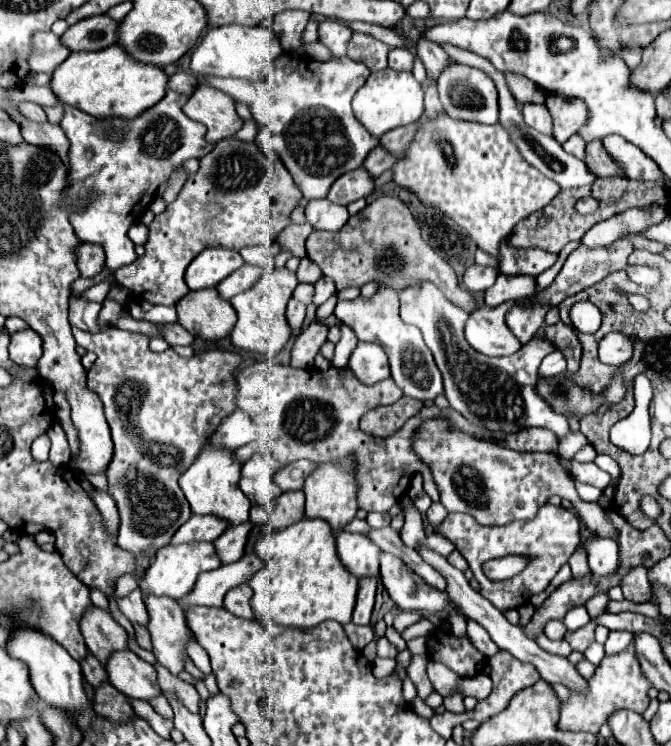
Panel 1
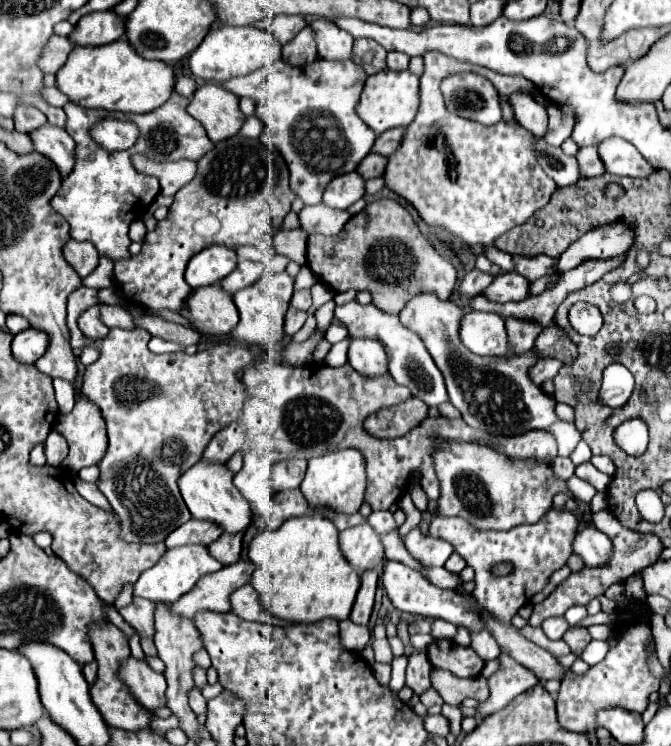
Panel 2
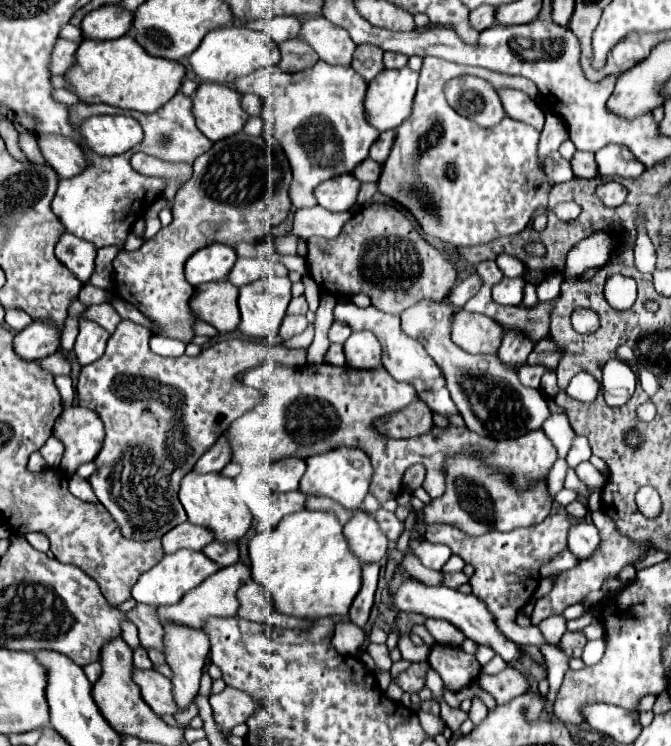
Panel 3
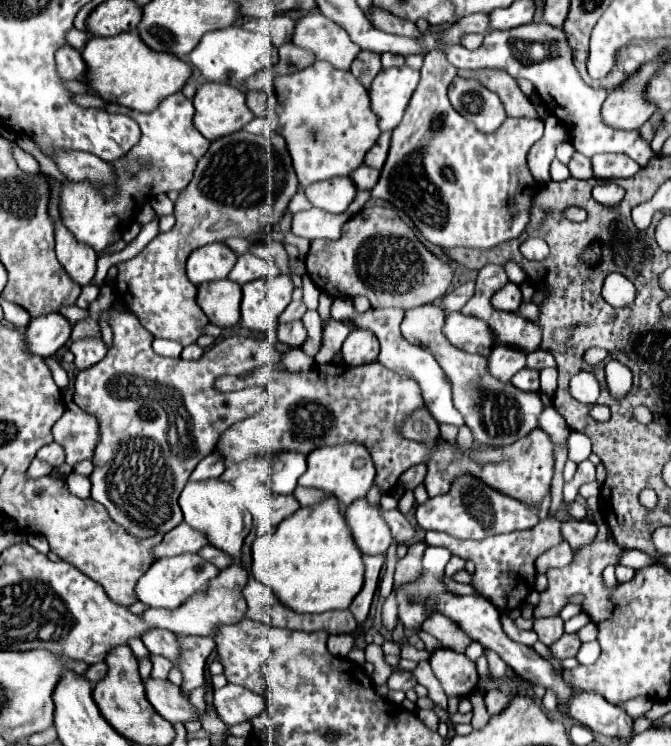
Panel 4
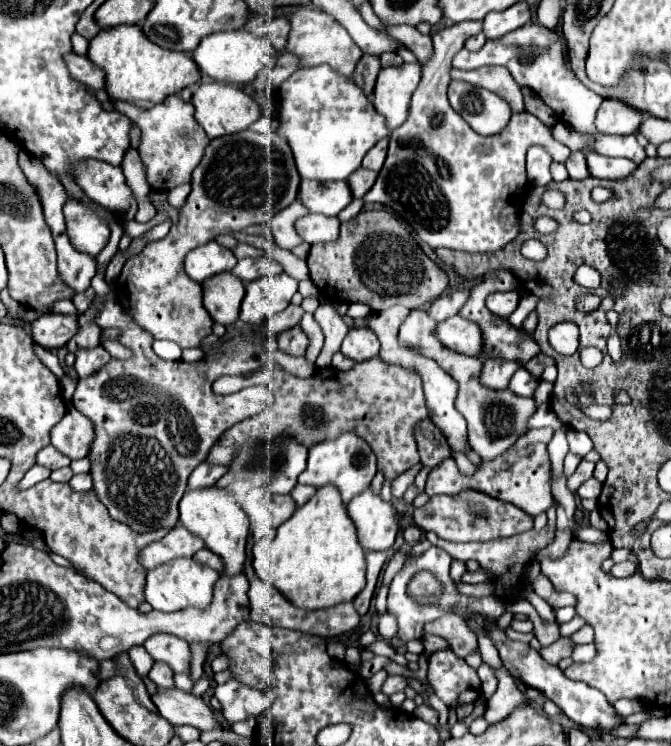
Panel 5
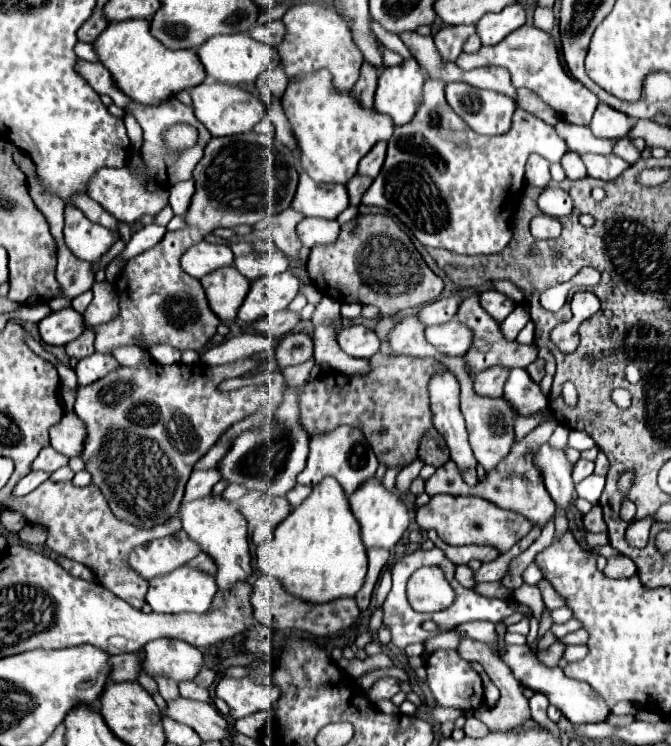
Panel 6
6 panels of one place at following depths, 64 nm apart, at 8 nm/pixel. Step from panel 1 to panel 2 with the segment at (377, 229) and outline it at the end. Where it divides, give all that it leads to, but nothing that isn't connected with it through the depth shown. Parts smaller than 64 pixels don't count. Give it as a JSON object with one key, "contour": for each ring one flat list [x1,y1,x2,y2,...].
{"contour":[[376,200,352,216,336,236,308,236,308,266,334,292,368,290,378,308,400,312,420,292,436,292,448,300,456,296,456,270,422,236,410,212,396,200]]}

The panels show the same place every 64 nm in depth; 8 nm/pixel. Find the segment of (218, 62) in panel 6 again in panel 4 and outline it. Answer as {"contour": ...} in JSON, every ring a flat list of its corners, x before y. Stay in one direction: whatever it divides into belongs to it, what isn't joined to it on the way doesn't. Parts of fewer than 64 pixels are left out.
{"contour":[[230,26,224,30,208,32,200,44,190,52,190,62,198,72,204,76,204,80,210,82,224,82,224,84,240,84,242,80,254,76,262,68,272,68,274,58,270,54,272,42,268,36,260,32,248,32,240,26]]}

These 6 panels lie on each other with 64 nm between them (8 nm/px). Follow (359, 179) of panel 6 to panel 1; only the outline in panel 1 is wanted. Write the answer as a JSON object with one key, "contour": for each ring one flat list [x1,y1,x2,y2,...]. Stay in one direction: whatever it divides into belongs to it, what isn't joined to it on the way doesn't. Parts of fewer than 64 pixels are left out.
{"contour":[[378,146,378,148,374,148,374,150,370,152,368,160,364,162,364,168,366,168,372,176,376,176,376,178,378,178,382,172,386,172,386,170,390,170,390,168,392,168,394,160,396,160,396,156,394,156,394,154,390,154,386,148]]}

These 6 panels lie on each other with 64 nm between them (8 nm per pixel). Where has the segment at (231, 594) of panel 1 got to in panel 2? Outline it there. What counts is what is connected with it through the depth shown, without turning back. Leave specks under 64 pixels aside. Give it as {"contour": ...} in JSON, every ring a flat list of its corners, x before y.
{"contour":[[250,584,240,586,236,592,232,592,230,596,230,604,232,604,232,614,244,618,244,620,254,620,254,622,266,622,266,624,274,624,274,626,286,626,288,622,278,620,274,616,270,616,264,608,260,608,258,602,258,594]]}

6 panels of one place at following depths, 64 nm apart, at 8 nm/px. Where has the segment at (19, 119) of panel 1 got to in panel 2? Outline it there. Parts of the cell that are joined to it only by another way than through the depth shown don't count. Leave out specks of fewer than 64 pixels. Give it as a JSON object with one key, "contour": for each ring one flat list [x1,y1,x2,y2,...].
{"contour":[[44,124,36,130,32,130,28,136,34,144,34,150,48,156,58,166,62,176,68,176,72,172,72,168,74,168,74,146,76,144,64,128]]}

